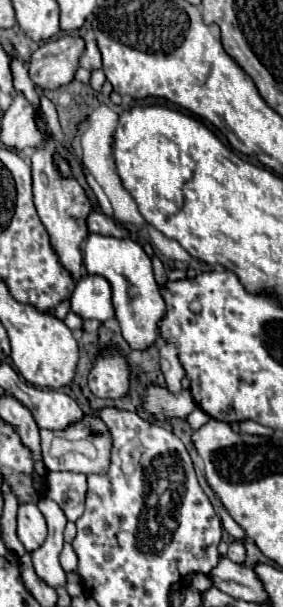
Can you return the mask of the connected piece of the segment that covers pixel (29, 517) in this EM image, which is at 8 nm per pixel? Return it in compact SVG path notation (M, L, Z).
M21 503L19 505L17 535L29 553L43 545L43 541L47 537L47 525L45 525L43 513L37 509L35 503Z

